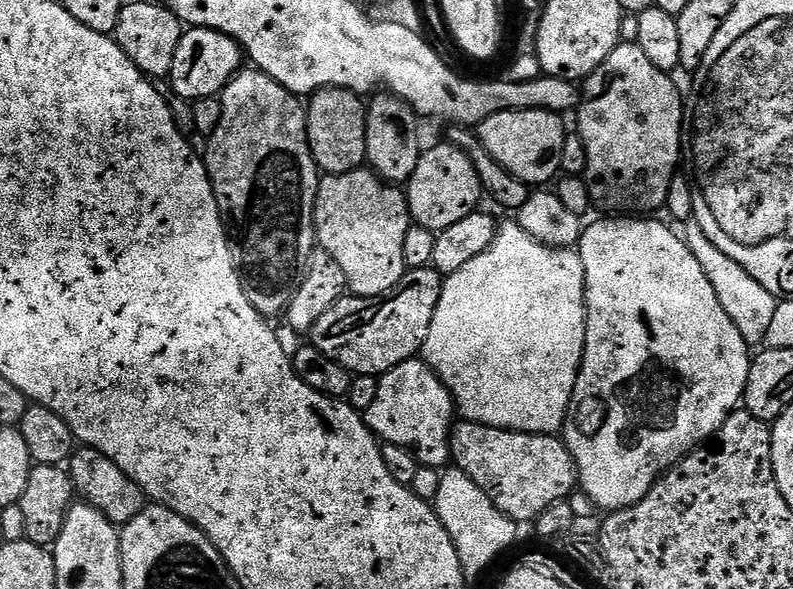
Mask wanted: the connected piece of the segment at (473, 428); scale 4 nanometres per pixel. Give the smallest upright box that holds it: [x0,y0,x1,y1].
[451,420,578,526]

